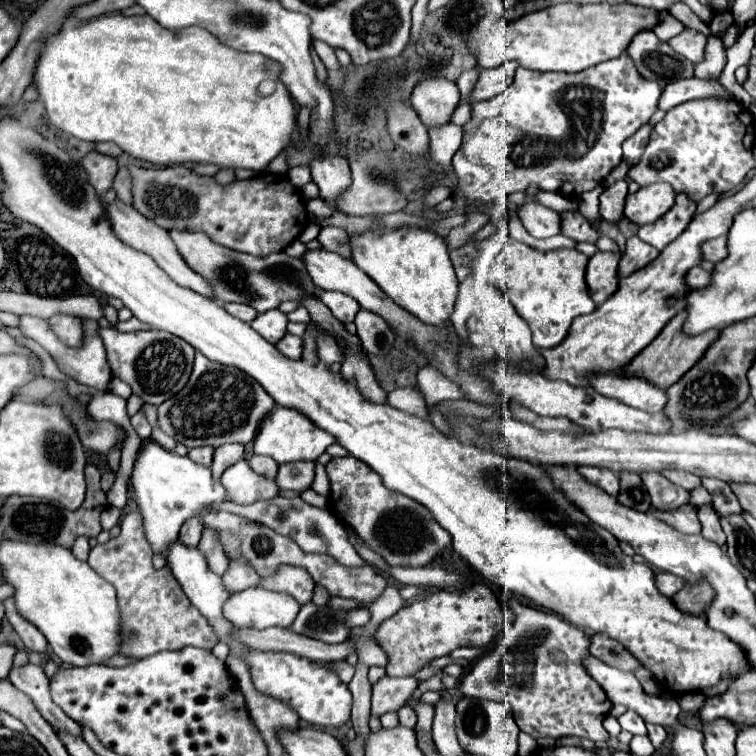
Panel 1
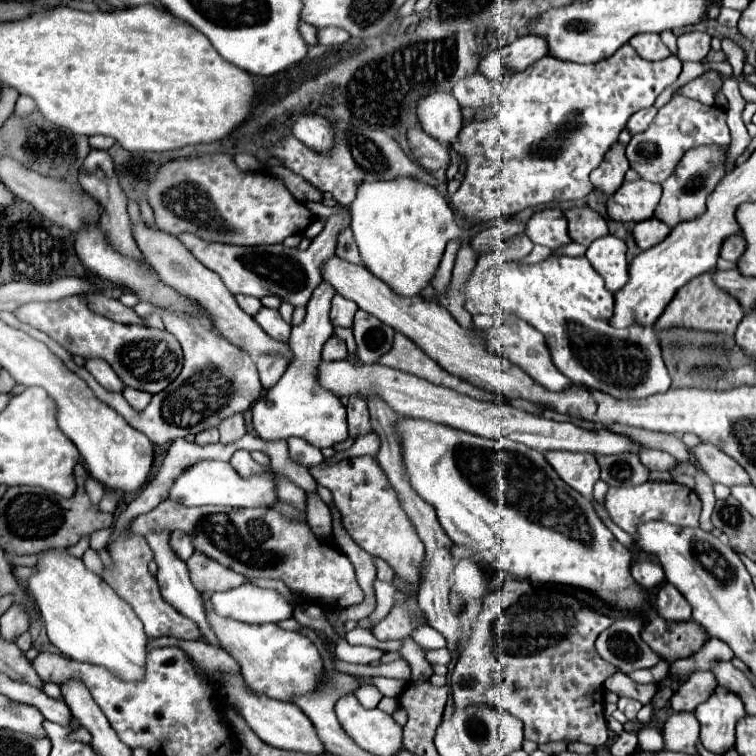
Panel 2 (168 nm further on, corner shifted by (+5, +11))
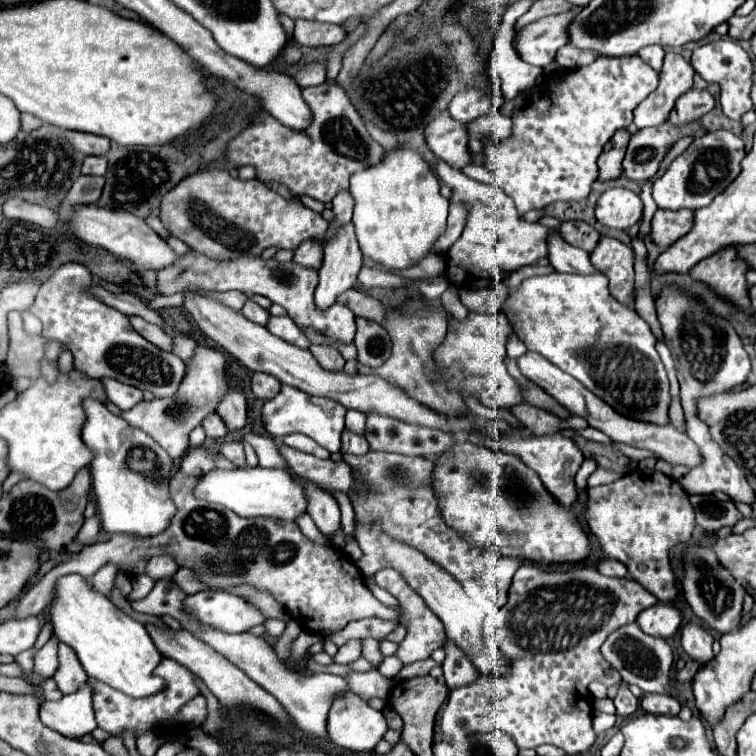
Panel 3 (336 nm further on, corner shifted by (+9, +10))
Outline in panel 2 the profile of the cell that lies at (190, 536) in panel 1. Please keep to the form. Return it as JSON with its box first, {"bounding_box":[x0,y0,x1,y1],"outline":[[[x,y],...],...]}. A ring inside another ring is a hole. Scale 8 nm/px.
{"bounding_box":[170,533,194,561],"outline":[[[172,533],[170,535],[170,547],[182,557],[184,561],[194,553],[194,545],[190,545],[190,539],[184,533]]]}

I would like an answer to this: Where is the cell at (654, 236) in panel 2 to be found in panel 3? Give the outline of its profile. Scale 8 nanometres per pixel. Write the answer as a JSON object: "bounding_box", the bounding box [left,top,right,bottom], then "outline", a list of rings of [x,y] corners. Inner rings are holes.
{"bounding_box":[652,210,694,248],"outline":[[[656,210],[652,218],[652,240],[668,248],[674,240],[686,236],[694,222],[694,210]]]}

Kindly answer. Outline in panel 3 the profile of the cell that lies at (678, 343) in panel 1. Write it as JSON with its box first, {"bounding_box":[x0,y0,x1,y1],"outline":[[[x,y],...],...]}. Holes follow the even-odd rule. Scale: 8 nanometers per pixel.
{"bounding_box":[690,246,750,308],"outline":[[[734,246],[722,248],[722,252],[712,254],[710,258],[698,262],[690,270],[690,276],[706,282],[712,290],[732,300],[738,308],[748,308],[750,306],[750,294],[746,294],[748,268],[750,266],[738,256],[738,246]]]}

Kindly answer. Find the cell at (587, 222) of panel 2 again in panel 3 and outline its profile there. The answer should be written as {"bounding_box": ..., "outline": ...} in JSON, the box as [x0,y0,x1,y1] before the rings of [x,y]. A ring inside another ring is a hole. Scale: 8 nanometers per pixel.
{"bounding_box":[560,220,600,252],"outline":[[[572,220],[564,222],[560,226],[560,236],[568,244],[578,246],[578,248],[582,248],[586,252],[592,252],[596,248],[598,240],[600,240],[600,234],[592,226],[588,226],[586,222],[580,222],[580,220],[576,220],[576,222],[572,222]]]}

